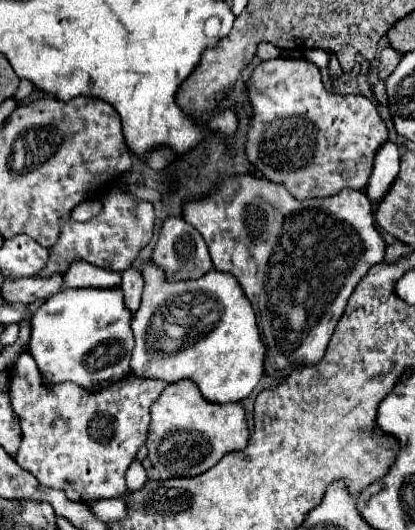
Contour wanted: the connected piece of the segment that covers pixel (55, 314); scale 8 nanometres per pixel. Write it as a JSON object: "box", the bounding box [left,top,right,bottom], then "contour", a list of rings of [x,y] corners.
{"box":[29,287,133,391],"contour":[[[63,287],[57,295],[49,297],[31,319],[29,353],[35,359],[41,379],[45,385],[57,385],[71,381],[89,391],[109,387],[129,375],[129,359],[133,349],[131,315],[123,303],[121,289],[67,289]]]}

